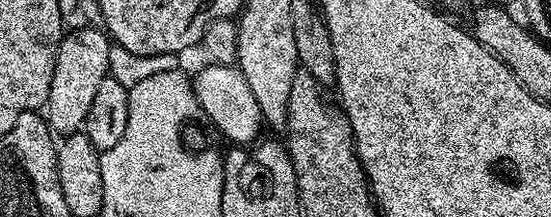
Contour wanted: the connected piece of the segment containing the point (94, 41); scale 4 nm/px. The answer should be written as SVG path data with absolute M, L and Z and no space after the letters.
M80 25L76 31L68 30L59 43L57 61L53 69L53 85L49 85L49 97L45 108L47 126L56 136L66 137L82 132L85 117L93 106L93 96L101 81L109 78L109 51L112 42L98 26Z

